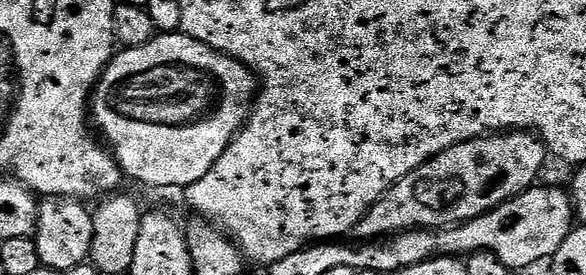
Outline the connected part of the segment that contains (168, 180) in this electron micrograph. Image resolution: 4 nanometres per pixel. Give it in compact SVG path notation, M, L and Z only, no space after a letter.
M183 31L160 33L153 37L150 43L146 43L142 47L124 49L113 56L112 62L104 68L104 73L97 81L96 88L92 90L90 117L98 133L98 128L100 128L101 134L99 133L99 136L103 138L112 156L116 158L120 166L120 172L125 178L133 177L134 180L141 181L144 185L153 185L156 189L172 189L175 185L187 187L198 183L198 179L202 179L202 175L206 175L206 171L210 171L210 167L214 167L214 163L218 163L222 151L226 151L226 147L231 143L232 138L248 122L248 116L252 113L257 92L257 74L245 67L241 61L236 61L227 53L220 53L216 49L211 49L206 43L186 36Z

